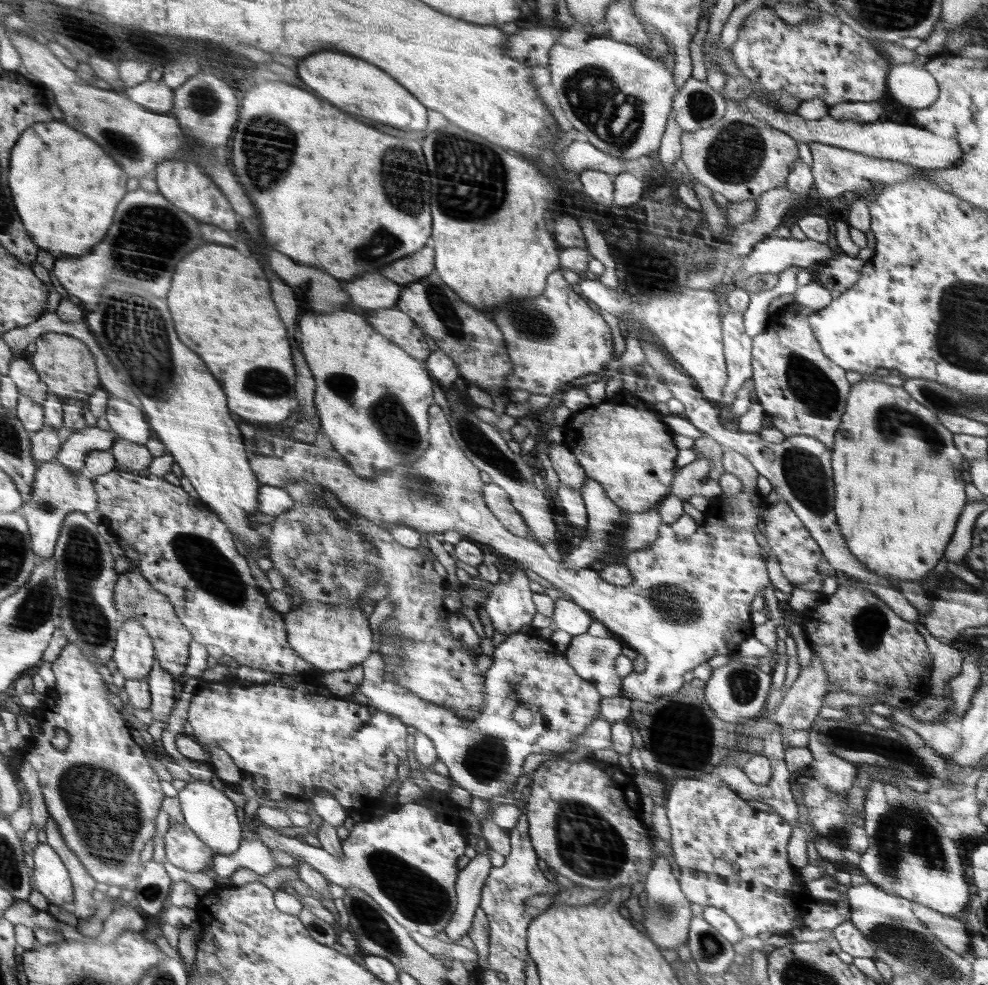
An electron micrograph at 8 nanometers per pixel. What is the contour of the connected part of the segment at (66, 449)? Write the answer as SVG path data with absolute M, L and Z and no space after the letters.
M98 424L94 427L88 426L84 430L76 431L65 440L58 459L76 473L86 466L88 455L98 450L111 451L118 440L120 436L114 430L106 430Z

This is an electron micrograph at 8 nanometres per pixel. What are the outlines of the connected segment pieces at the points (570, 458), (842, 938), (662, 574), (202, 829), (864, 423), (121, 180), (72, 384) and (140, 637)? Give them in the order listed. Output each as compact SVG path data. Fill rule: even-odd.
M549 443L547 454L558 475L558 479L560 479L560 483L580 491L587 477L577 458L563 443Z
M849 920L839 924L834 929L836 940L842 951L854 958L870 958L874 960L877 954L871 941Z
M436 404L429 409L429 440L426 456L422 455L422 458L416 462L390 469L378 478L374 477L370 480L358 477L358 474L350 469L348 461L336 449L324 451L316 447L314 443L302 441L289 443L286 452L280 457L251 455L250 465L261 485L282 488L289 482L308 480L308 482L320 484L326 492L338 499L349 510L358 512L358 515L362 514L362 517L368 520L378 520L376 523L389 528L398 524L408 525L421 533L443 533L445 530L456 530L462 534L463 538L488 544L514 560L520 568L528 568L538 576L542 576L562 596L565 596L564 598L581 606L592 618L602 623L614 634L614 638L646 657L648 664L644 672L630 673L621 688L623 696L629 699L654 702L656 698L664 694L672 694L676 690L681 690L681 686L685 683L682 677L685 672L706 663L712 656L735 655L738 644L754 634L755 625L750 620L750 602L771 581L768 580L766 566L762 564L760 546L754 538L754 526L758 522L758 514L752 508L752 496L756 494L758 472L748 457L742 453L725 449L722 457L725 473L734 474L740 480L743 486L742 492L736 496L723 492L717 498L712 499L710 506L704 512L704 524L698 526L697 531L687 539L679 539L674 532L665 529L652 546L630 554L624 563L630 569L633 583L620 587L604 580L594 569L583 568L575 571L566 568L553 549L541 546L532 538L522 538L511 533L488 507L488 503L484 500L485 483L480 477L481 470L457 444L452 433L452 425ZM708 536L714 536L714 540L709 540Z
M197 781L188 784L177 797L181 800L187 826L193 829L212 851L217 855L234 854L240 848L242 824L236 818L234 802L224 794L224 791L215 788L211 782Z
M864 378L861 382L854 384L849 392L848 406L845 408L845 415L842 416L840 430L836 434L836 443L831 448L835 517L850 552L861 563L868 566L871 572L876 571L879 577L887 578L894 586L898 581L918 582L918 580L926 577L926 574L936 566L936 562L942 558L942 554L944 554L944 550L946 550L948 543L952 540L954 530L956 530L956 522L958 522L958 518L960 518L961 512L964 510L966 482L962 480L962 454L956 449L953 436L954 433L950 432L950 429L947 429L937 419L936 413L925 408L924 405L918 404L903 387L890 386L890 384L884 384L884 382L878 382L878 380L866 380Z
M65 121L38 123L22 135L17 142L18 148L14 147L10 180L21 217L26 220L26 228L30 228L38 246L57 258L90 254L100 242L104 242L114 224L118 206L128 196L128 174L121 163L116 162L98 142L78 130Z
M47 333L40 337L35 344L37 350L35 354L30 356L34 367L36 368L36 371L40 373L42 381L48 384L51 392L58 395L59 398L62 398L65 404L68 399L76 399L81 401L86 400L86 396L92 398L94 397L94 394L96 394L96 391L103 386L101 373L98 368L98 362L96 361L96 358L94 358L94 354L86 342L82 342L79 338L66 334Z
M142 621L123 622L113 660L126 679L149 678L157 660L157 649Z

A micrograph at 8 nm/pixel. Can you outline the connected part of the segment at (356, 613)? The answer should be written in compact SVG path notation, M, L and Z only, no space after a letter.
M302 603L284 614L289 644L300 657L315 666L316 672L350 670L372 655L372 630L358 606Z

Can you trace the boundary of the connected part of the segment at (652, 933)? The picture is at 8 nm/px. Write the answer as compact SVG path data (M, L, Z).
M659 857L658 860L654 860L654 866L641 886L641 890L646 891L646 907L641 908L646 919L640 926L643 926L645 934L663 949L677 950L686 943L689 937L689 924L694 918L690 909L691 902L681 892L679 882L680 880L676 880L672 874L668 858Z

